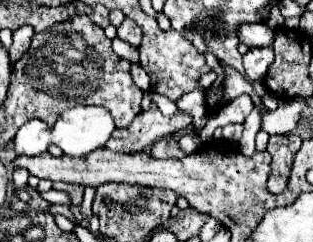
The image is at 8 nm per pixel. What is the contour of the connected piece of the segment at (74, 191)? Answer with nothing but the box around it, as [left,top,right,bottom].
[53,183,83,207]

